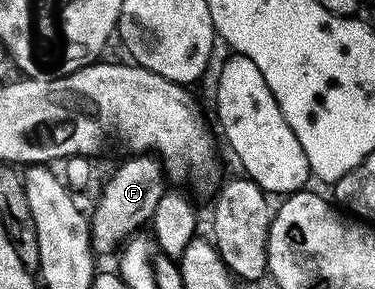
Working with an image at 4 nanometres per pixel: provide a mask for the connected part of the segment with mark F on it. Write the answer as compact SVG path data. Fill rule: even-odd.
M134 153L119 165L102 189L90 220L90 245L99 256L113 256L131 235L141 232L151 222L164 192L164 167L153 154ZM144 226L144 227L142 227ZM114 251L114 252L113 252Z

